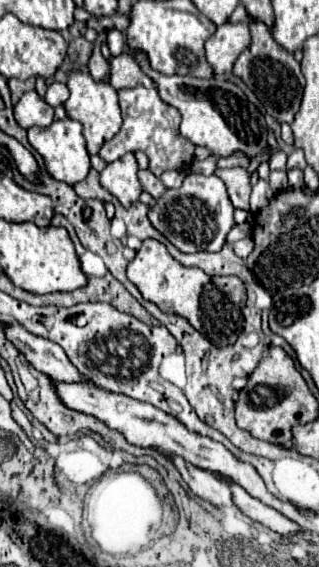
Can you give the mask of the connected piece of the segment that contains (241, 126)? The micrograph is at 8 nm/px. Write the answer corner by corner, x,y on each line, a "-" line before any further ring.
125,43
125,51
139,63
143,73
149,79
153,79
153,83
157,85
159,97
165,103
179,109
179,113
183,117
181,135
187,137
193,145
203,145
213,155
219,155
219,157
227,157
237,149
241,149
249,157
255,157
257,153
263,151
263,147
267,145
265,117
257,111
257,107
253,103
247,101
245,93
237,85
233,85
231,81
225,81
223,77
197,79
191,75
185,75
185,77
163,75
163,73
157,73
155,69
151,69
145,53
131,49
127,43

